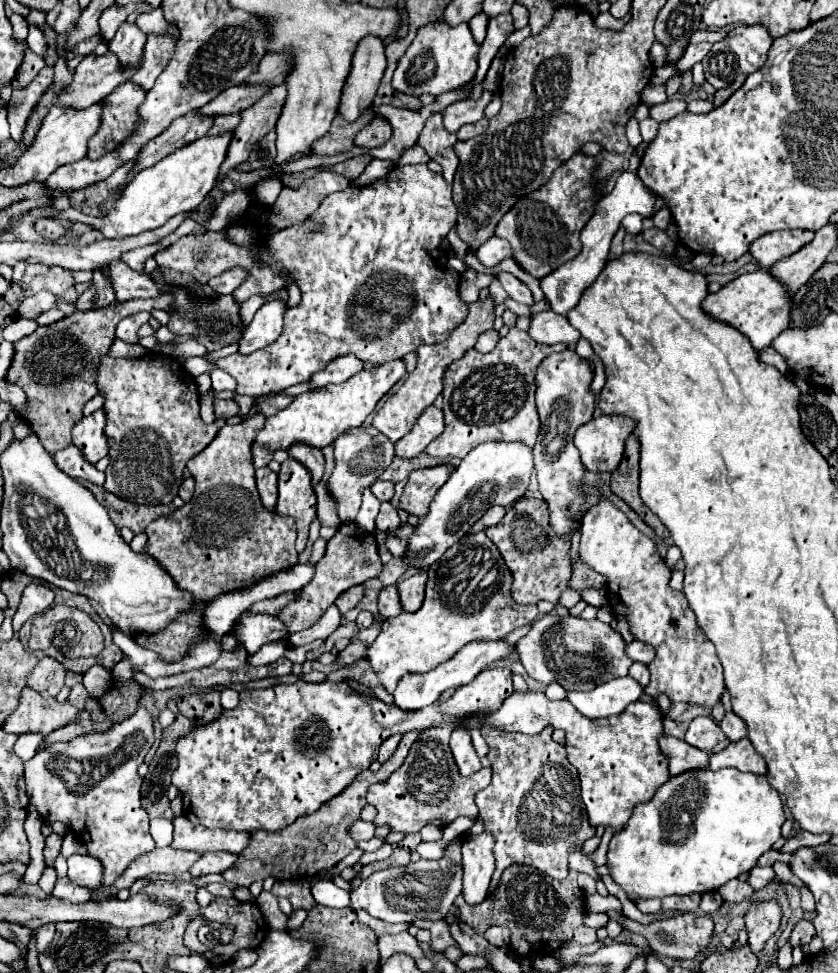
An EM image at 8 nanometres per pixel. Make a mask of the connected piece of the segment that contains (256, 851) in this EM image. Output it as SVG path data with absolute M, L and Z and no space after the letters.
M420 732L404 734L394 756L388 762L384 762L378 772L372 770L360 772L360 776L356 776L356 780L348 788L344 788L344 792L340 792L340 796L334 796L332 800L328 800L328 804L322 804L322 808L318 808L314 814L302 816L300 820L296 820L294 824L290 824L280 832L264 832L264 830L254 832L250 844L244 848L244 852L240 852L238 862L224 872L226 882L234 886L250 886L252 882L264 880L268 876L274 876L276 880L304 880L320 872L330 872L342 858L346 858L352 850L356 850L356 842L348 834L348 830L350 824L360 820L360 812L366 806L368 788L376 782L388 780L388 776L402 766L404 758L408 756L418 736Z

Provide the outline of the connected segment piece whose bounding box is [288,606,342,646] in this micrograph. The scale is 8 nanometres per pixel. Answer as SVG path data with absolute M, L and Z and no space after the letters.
M332 606L332 608L328 608L328 610L324 612L324 616L322 616L312 628L306 628L306 630L302 630L302 632L290 634L288 642L290 642L292 646L304 646L304 644L310 644L310 642L314 642L314 640L324 640L324 638L328 638L340 624L342 624L342 614L338 612L336 606Z

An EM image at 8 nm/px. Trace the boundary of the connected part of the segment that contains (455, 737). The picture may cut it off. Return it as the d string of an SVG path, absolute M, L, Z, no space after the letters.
M456 728L452 732L450 750L452 750L452 756L454 756L454 760L456 760L462 776L472 776L474 772L480 770L480 758L476 756L476 752L472 748L470 732L468 730Z

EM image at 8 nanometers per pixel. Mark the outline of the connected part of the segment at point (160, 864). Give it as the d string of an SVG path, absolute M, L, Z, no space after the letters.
M154 848L152 852L146 852L138 856L128 870L112 884L112 892L116 894L122 888L130 888L134 880L146 878L150 874L174 874L180 876L188 872L188 868L200 858L202 852L184 852L178 848Z

